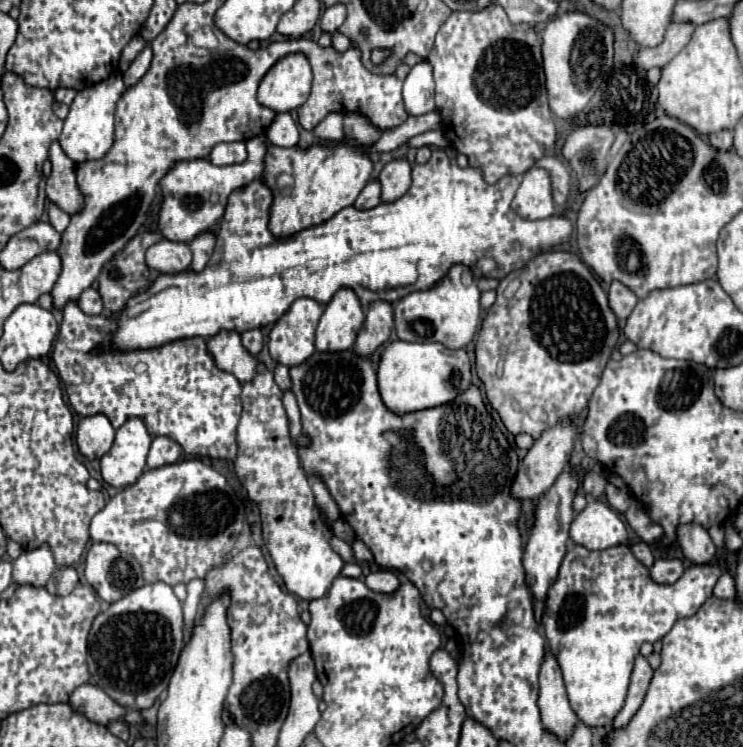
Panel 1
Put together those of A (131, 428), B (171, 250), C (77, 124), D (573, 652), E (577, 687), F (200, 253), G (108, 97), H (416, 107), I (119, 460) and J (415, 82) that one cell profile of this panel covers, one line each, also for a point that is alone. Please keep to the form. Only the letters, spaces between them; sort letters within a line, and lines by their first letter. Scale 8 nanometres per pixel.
A I
B
C G
D E
F
H J

